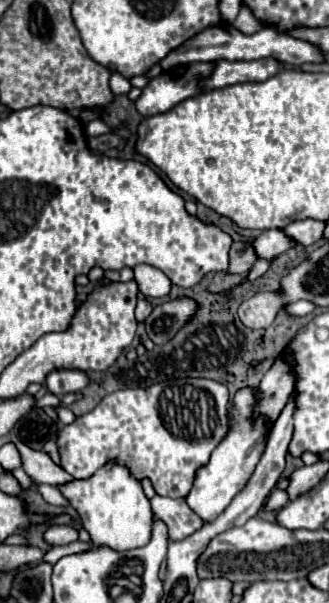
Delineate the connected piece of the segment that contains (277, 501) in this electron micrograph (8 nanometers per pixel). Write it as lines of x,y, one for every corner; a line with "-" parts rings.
276,489
276,491
270,495
270,499
268,499
268,503
266,503
266,509
278,511
278,509
282,509
286,503
288,503
286,491
284,491
284,489

